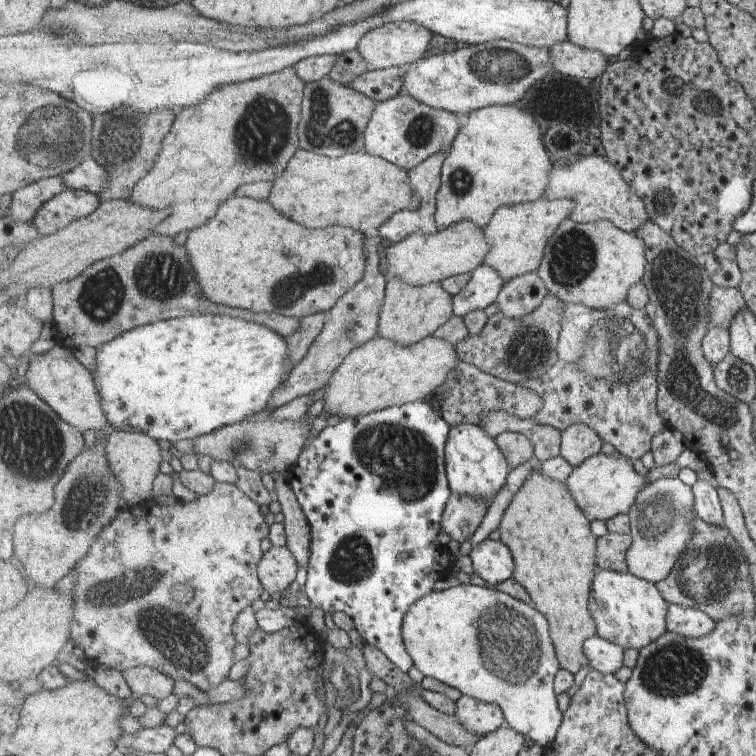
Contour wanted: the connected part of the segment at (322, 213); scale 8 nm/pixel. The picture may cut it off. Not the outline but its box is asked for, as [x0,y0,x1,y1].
[267,148,420,235]

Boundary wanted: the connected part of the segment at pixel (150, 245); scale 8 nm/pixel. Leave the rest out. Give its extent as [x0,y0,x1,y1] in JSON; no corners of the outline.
[51,233,300,349]

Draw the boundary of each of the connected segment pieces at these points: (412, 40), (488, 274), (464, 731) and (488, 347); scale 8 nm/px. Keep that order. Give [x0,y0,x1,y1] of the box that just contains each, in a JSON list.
[[358,21,433,69],[454,263,507,317],[397,694,482,746],[457,295,565,383]]

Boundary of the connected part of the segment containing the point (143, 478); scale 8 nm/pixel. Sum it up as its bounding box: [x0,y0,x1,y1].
[106,429,163,507]

